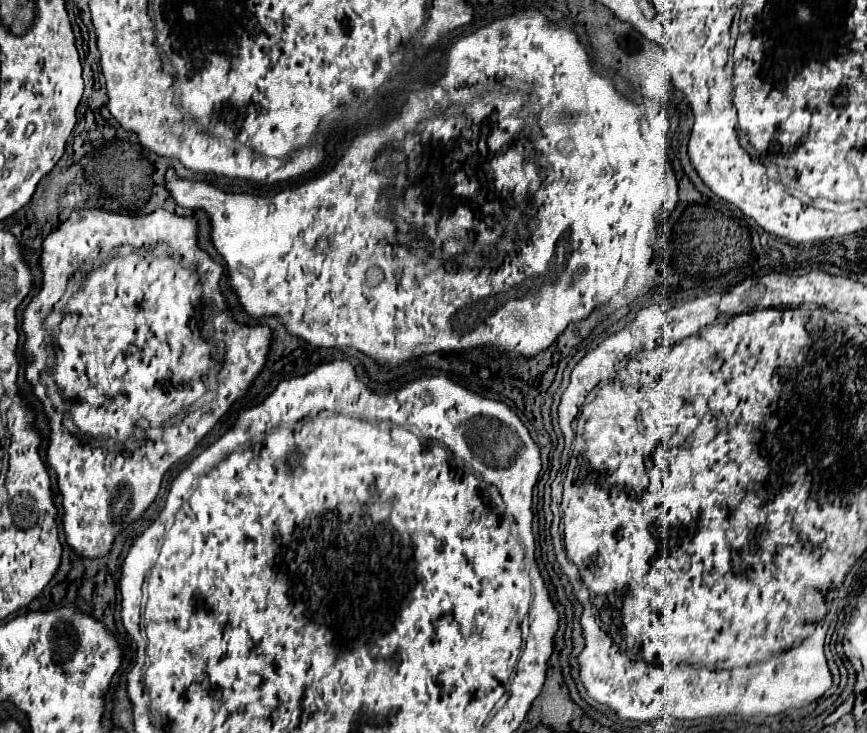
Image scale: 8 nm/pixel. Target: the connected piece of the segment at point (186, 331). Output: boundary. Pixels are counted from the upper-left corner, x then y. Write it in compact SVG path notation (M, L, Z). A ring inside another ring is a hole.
M102 207L76 209L64 223L60 223L58 229L44 237L38 265L42 271L40 291L24 309L22 323L22 331L26 335L22 353L25 378L42 403L50 425L50 445L46 451L46 461L56 471L58 491L62 495L62 525L66 543L78 557L102 559L112 551L114 539L130 523L140 519L144 511L154 503L166 471L176 461L186 457L236 401L242 401L248 395L252 383L268 363L274 335L268 325L250 327L246 323L238 323L232 317L232 311L228 309L226 297L220 287L225 268L198 247L196 217L178 217L164 209L156 209L154 213L144 217L114 213ZM126 250L129 251L128 255L122 255ZM99 257L110 259L90 269L82 277L78 291L64 307L64 317L58 325L58 333L52 337L54 343L51 352L51 334L42 327L46 313L61 299L70 275L74 275L74 271L86 259L92 259L96 263ZM201 323L209 327L218 342L222 342L221 355L220 351L212 349L208 341L204 341L202 333L196 327ZM214 367L218 369L216 378L220 381L220 387L218 399L212 401L210 411L194 411L190 419L182 419L182 423L174 427L164 427L196 405L196 401L204 395L204 387L210 385L208 373L214 371ZM43 371L50 373L58 387L60 401L66 407L58 409L62 414L52 406L46 387L40 382Z

